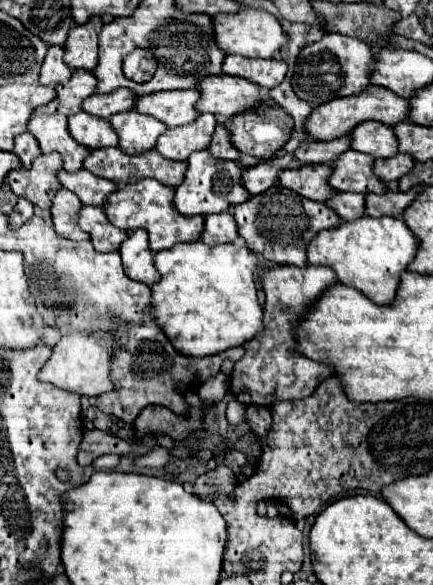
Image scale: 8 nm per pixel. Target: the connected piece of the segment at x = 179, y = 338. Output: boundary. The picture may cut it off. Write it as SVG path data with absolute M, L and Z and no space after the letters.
M198 240L184 242L170 250L156 252L154 264L162 276L160 282L152 286L154 316L172 346L182 354L218 354L252 340L264 330L262 306L254 282L258 258L246 246L208 246Z

